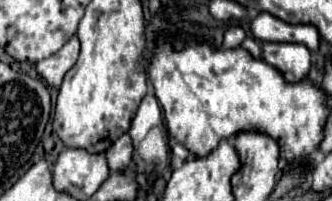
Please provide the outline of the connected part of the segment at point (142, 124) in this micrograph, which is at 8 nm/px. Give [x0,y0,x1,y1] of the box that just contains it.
[128,93,162,139]

